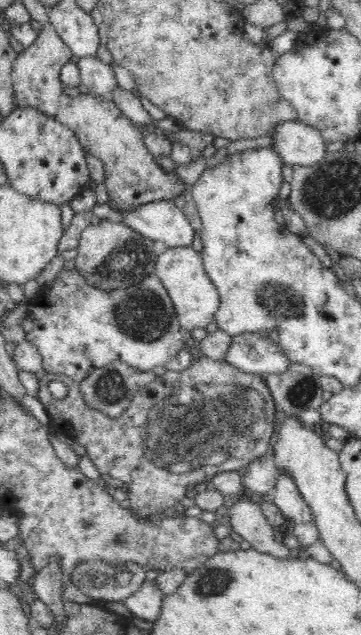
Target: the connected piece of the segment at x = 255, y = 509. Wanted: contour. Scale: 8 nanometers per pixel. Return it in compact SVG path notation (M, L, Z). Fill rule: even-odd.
M245 499L235 501L227 515L230 516L229 524L232 526L235 537L247 541L251 549L277 558L288 558L293 555L293 551L276 541L274 529L268 524L258 503L251 503Z

